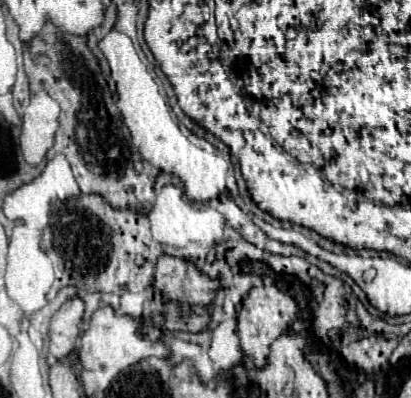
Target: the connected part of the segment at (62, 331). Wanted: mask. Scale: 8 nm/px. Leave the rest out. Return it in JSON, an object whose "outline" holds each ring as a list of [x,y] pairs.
{"outline":[[[73,297],[71,301],[67,301],[65,305],[61,305],[61,309],[53,315],[51,319],[51,355],[57,361],[65,361],[67,355],[73,351],[75,341],[79,337],[79,323],[83,317],[83,301],[79,297]]]}

